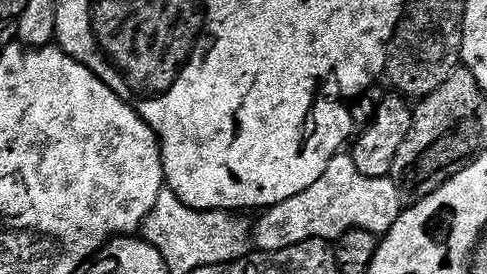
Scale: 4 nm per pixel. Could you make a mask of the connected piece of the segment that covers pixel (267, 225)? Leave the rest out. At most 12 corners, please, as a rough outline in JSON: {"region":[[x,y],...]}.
{"region":[[331,159],[308,191],[253,222],[267,253],[349,229],[384,235],[404,198],[390,177]]}

